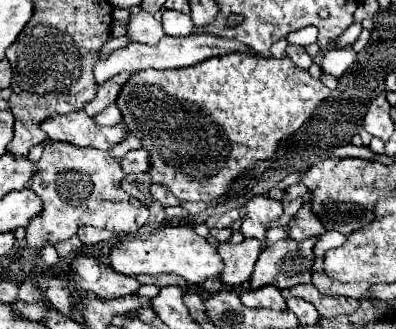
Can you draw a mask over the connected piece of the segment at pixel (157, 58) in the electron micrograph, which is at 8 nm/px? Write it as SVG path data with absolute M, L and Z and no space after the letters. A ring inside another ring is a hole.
M189 35L189 37L163 37L157 45L149 47L149 45L141 45L141 43L129 43L127 47L115 49L109 53L107 59L97 61L93 67L93 75L95 75L95 83L101 85L105 81L109 81L111 77L127 71L127 73L137 73L143 69L181 69L181 67L191 67L197 65L205 59L223 55L223 53L235 53L235 51L245 51L245 53L253 53L251 49L247 49L245 45L241 45L239 41L233 39L221 39L221 37L213 37L213 35Z

